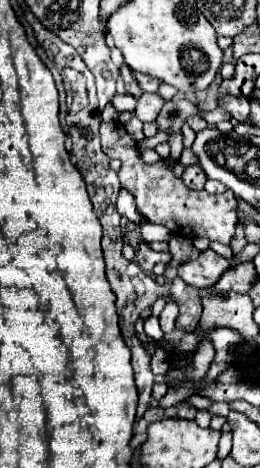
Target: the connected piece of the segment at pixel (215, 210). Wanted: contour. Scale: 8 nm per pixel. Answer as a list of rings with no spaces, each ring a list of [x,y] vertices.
[[[102,123],[100,125],[100,137],[102,137],[102,151],[108,157],[116,157],[122,161],[122,167],[118,171],[122,187],[126,187],[138,205],[138,211],[150,221],[168,227],[178,237],[206,237],[212,241],[220,241],[224,245],[230,245],[234,239],[234,231],[238,225],[236,217],[236,199],[234,193],[224,191],[222,195],[210,195],[206,191],[192,191],[188,189],[182,179],[178,179],[172,169],[158,161],[154,165],[148,165],[140,159],[138,143],[126,133],[122,123]]]

